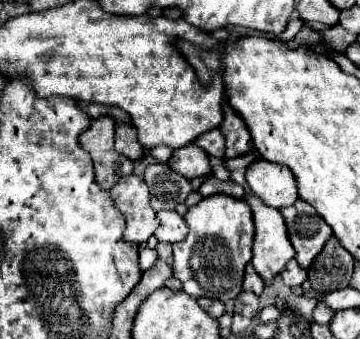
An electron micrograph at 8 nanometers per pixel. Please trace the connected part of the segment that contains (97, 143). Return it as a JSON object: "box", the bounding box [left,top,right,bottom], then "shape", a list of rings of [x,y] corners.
{"box":[79,115,133,189],"shape":[[[105,115],[93,119],[91,129],[87,129],[79,141],[83,149],[91,155],[95,167],[95,181],[101,189],[111,189],[119,177],[133,173],[133,161],[117,153],[113,147],[115,137],[115,119]]]}

